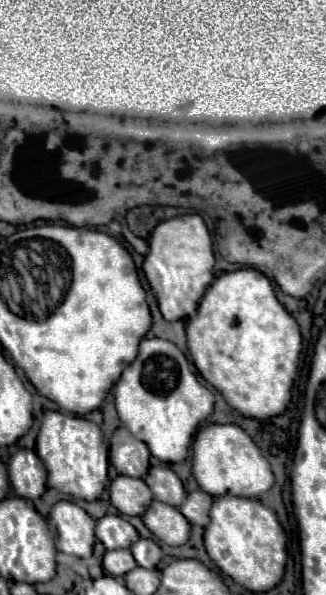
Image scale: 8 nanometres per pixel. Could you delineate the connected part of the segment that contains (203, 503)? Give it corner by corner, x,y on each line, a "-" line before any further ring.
195,490
195,492
187,494
187,498
179,506
179,510
181,510
181,514
185,514
185,518
189,518
191,524
207,526
211,504
213,504
213,496
205,494
203,490

